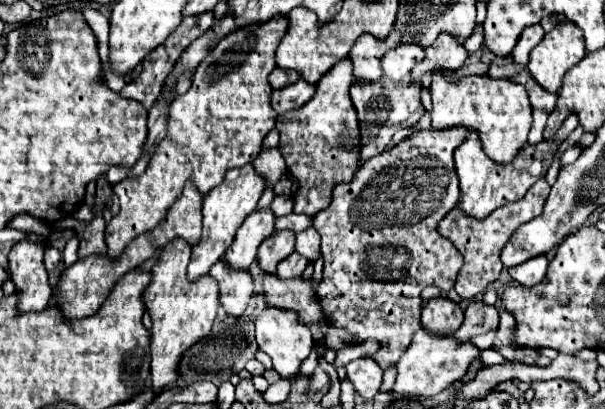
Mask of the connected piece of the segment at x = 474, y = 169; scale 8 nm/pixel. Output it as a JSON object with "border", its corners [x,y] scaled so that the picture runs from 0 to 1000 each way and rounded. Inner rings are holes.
{"border":[[[940,281],[940,291],[934,291],[934,301],[924,311],[924,320],[921,320],[921,330],[917,330],[914,345],[894,345],[884,359],[868,355],[861,364],[861,374],[841,403],[821,403],[818,394],[812,394],[798,374],[798,364],[795,364],[792,330],[785,320],[779,320],[775,340],[769,340],[765,355],[759,355],[755,369],[752,369],[752,413],[755,413],[755,433],[759,433],[759,462],[762,462],[759,511],[769,526],[775,526],[775,531],[802,535],[808,521],[815,521],[815,511],[821,511],[821,506],[828,506],[835,496],[858,491],[884,443],[891,443],[894,433],[901,433],[904,413],[914,399],[917,374],[924,369],[924,355],[944,330],[944,320],[950,311],[954,311],[954,281]],[[884,399],[894,403],[894,418],[881,413]]]}

